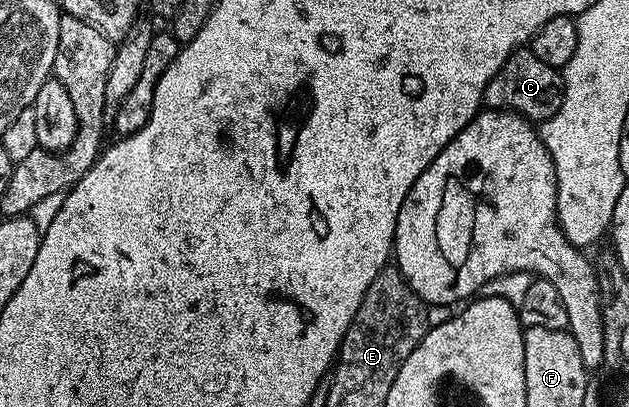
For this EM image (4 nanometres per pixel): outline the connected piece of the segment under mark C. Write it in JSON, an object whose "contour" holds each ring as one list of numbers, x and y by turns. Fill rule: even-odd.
{"contour":[[529,49,512,51,511,56,501,65,499,72,489,81,483,94,484,104,488,108,501,111,515,111,524,119,542,121,551,119,561,109,563,100,563,77,556,68,545,65]]}

